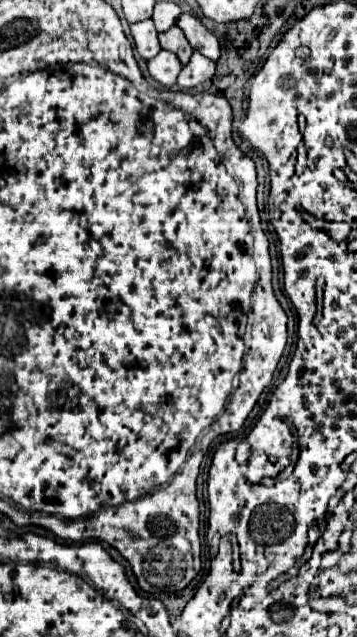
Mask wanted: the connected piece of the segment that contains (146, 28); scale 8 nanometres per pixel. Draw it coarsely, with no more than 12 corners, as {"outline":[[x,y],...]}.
{"outline":[[153,20],[131,24],[143,60],[161,52]]}

